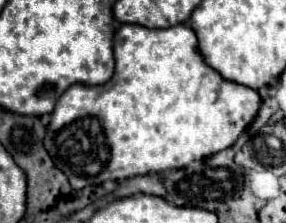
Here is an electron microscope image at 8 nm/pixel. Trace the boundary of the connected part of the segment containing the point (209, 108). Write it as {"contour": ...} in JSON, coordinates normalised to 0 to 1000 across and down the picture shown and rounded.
{"contour":[[[423,112],[402,148],[402,175],[395,175],[395,229],[402,229],[402,336],[353,390],[248,381],[206,435],[206,462],[192,471],[192,498],[178,507],[178,552],[171,552],[164,605],[157,605],[157,668],[171,677],[192,740],[241,794],[241,821],[248,821],[255,848],[290,848],[304,830],[353,830],[360,812],[381,812],[381,803],[409,812],[409,803],[451,803],[451,794],[472,794],[472,785],[570,776],[584,758],[654,749],[682,713],[717,713],[724,695],[752,695],[752,686],[808,659],[836,623],[836,605],[892,534],[892,516],[913,480],[913,435],[892,399],[780,354],[752,309],[738,309],[717,283],[703,229],[696,229],[689,157],[661,112],[612,112],[612,121],[591,121],[591,130],[521,130],[521,121],[493,121],[493,112]]]}

